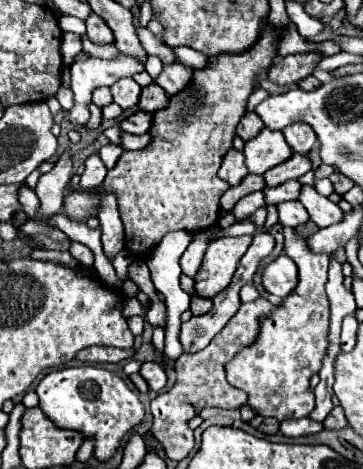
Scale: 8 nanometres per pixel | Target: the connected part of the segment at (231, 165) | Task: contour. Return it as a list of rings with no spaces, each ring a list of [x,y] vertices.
[[[231,149],[219,169],[219,177],[225,179],[229,185],[237,185],[245,175],[247,175],[247,167],[245,167],[245,159],[243,153],[237,149]]]

